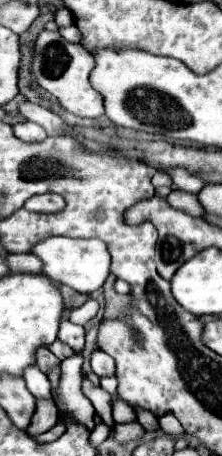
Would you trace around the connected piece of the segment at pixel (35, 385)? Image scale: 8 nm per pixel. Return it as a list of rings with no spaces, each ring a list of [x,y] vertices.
[[[37,366],[25,368],[23,380],[27,382],[27,388],[35,398],[51,398],[51,384],[49,384],[47,376]]]

